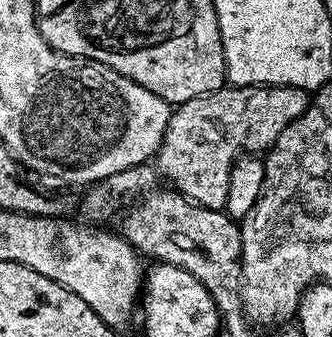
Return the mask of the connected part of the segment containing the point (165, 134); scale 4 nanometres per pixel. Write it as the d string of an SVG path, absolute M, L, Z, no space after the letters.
M234 85L202 95L198 99L183 101L168 114L168 123L162 130L158 148L154 153L156 169L169 181L171 188L180 197L201 205L204 209L223 210L226 205L226 189L216 182L216 149L223 147L227 141L244 141L247 137L261 137L267 143L275 142L276 136L284 130L285 125L300 117L310 104L309 94L301 88L282 85Z

